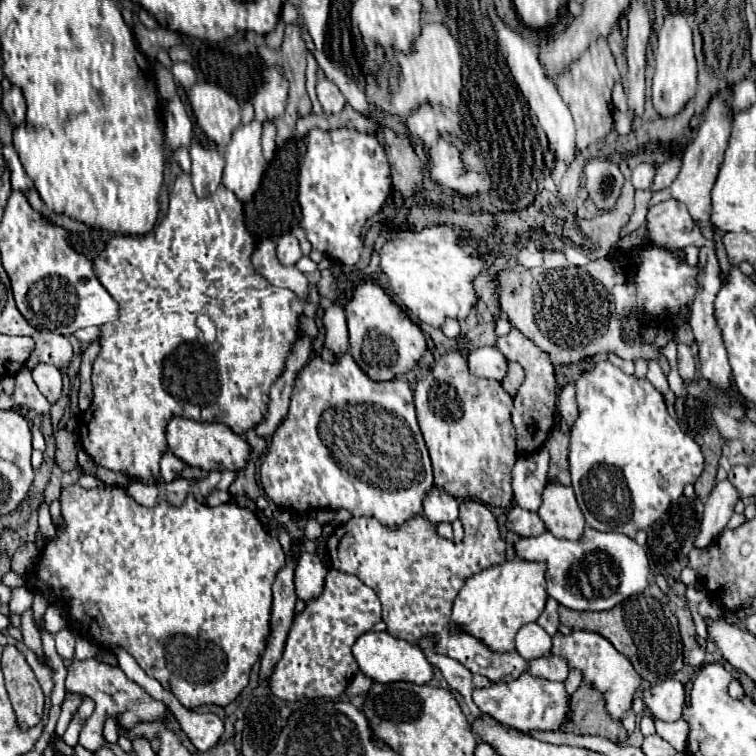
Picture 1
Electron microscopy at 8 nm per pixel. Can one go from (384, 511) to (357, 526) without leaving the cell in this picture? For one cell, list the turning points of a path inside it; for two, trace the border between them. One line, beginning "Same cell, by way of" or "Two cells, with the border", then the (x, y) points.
Two cells, with the border (353, 516), (374, 517), (374, 519), (377, 519), (384, 525), (398, 526), (401, 525), (401, 522), (406, 522), (414, 515), (423, 514)

